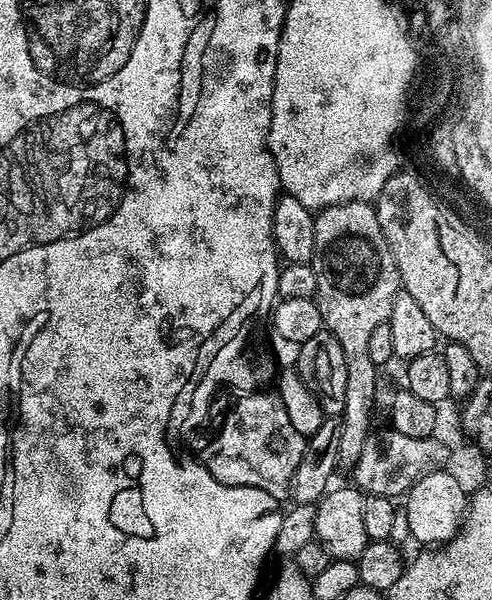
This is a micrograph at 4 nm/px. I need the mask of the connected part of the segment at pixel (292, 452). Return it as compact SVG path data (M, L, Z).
M257 388L252 392L240 395L241 399L229 410L229 415L221 422L221 431L205 446L205 451L199 454L200 461L204 462L207 472L215 476L225 486L246 486L259 488L268 494L284 495L293 484L295 468L299 468L299 460L303 460L307 438L299 434L284 407L283 400L277 392L269 388Z

